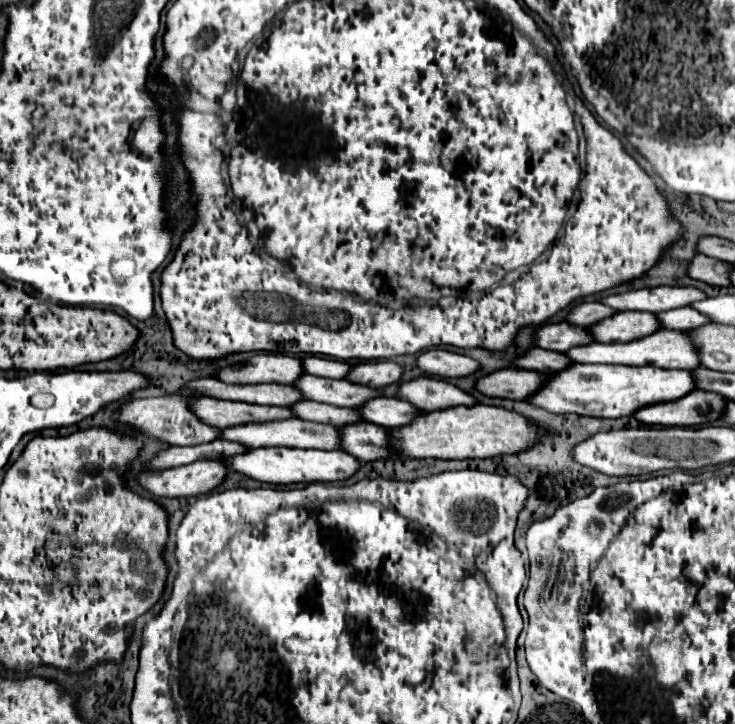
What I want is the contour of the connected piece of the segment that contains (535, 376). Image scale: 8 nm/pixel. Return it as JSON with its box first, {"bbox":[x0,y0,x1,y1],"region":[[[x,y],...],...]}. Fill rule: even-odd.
{"bbox":[476,368,544,400],"region":[[[504,368],[492,374],[480,376],[476,380],[476,390],[490,398],[510,398],[510,400],[524,400],[532,392],[540,388],[544,380],[542,372],[534,370],[520,370],[520,368]]]}

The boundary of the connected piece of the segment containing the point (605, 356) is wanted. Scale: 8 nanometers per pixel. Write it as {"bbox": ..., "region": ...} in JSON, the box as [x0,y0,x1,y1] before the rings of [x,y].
{"bbox":[564,330,698,370],"region":[[[658,330],[650,336],[632,340],[632,342],[618,342],[618,344],[586,344],[578,348],[570,348],[564,352],[572,362],[590,362],[590,364],[622,364],[622,366],[658,366],[664,370],[694,370],[698,368],[698,354],[690,346],[688,336],[680,330]]]}

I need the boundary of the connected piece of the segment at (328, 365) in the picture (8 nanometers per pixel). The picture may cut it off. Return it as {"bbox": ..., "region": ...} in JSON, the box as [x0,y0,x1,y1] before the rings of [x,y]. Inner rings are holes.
{"bbox":[302,356,350,378],"region":[[[304,356],[302,358],[302,368],[306,374],[314,376],[324,376],[324,378],[342,378],[350,364],[332,360],[332,358],[320,358],[320,356]]]}

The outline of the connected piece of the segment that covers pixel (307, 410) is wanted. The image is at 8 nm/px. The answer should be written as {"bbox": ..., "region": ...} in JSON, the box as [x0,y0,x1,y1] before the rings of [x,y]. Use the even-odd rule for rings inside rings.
{"bbox":[288,400,360,426],"region":[[[300,400],[298,404],[292,404],[288,408],[300,420],[322,422],[322,424],[342,426],[342,424],[352,424],[352,422],[360,420],[360,416],[356,412],[352,412],[350,408],[338,408],[338,406],[310,402],[310,400]]]}

